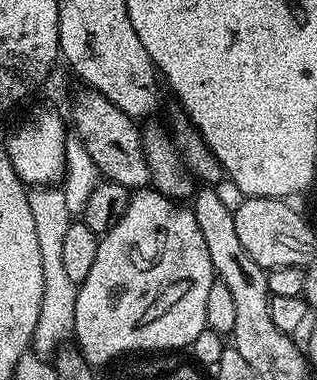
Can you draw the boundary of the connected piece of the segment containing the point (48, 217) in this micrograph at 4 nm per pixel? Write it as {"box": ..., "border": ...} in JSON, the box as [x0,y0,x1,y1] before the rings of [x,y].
{"box":[28,185,78,356],"border":[[[59,185],[38,186],[28,190],[30,212],[34,216],[34,229],[38,236],[38,248],[42,251],[42,304],[38,324],[34,328],[31,349],[40,356],[52,356],[65,345],[74,334],[74,304],[78,284],[66,276],[62,264],[62,244],[66,228],[74,221],[70,208],[66,208],[66,196]]]}

